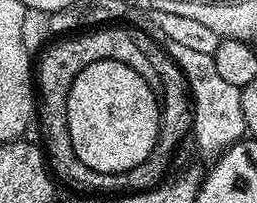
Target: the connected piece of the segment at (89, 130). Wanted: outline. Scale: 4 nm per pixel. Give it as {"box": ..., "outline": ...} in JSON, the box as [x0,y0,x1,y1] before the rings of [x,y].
{"box":[66,61,160,173],"outline":[[[94,61],[72,83],[72,91],[68,91],[66,114],[68,115],[68,131],[72,135],[72,147],[92,171],[101,173],[119,173],[132,167],[140,167],[144,159],[152,151],[158,138],[160,120],[160,101],[150,90],[150,85],[142,77],[134,65],[126,65],[123,61]]]}

